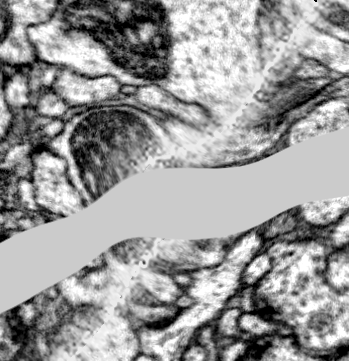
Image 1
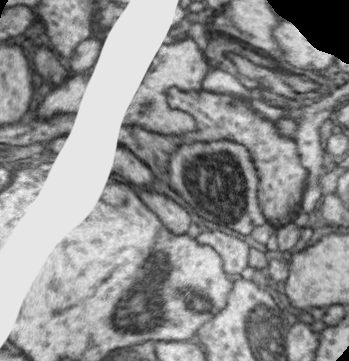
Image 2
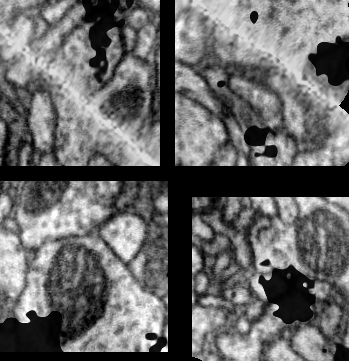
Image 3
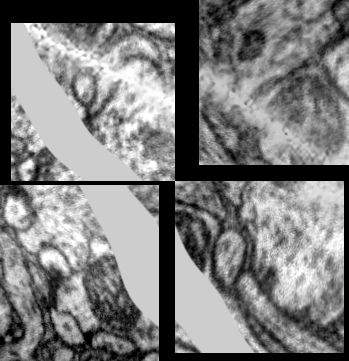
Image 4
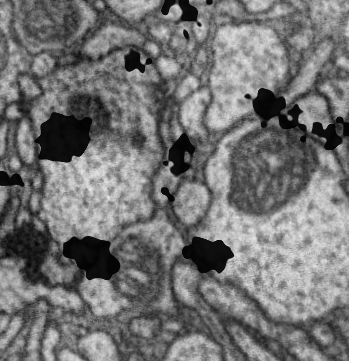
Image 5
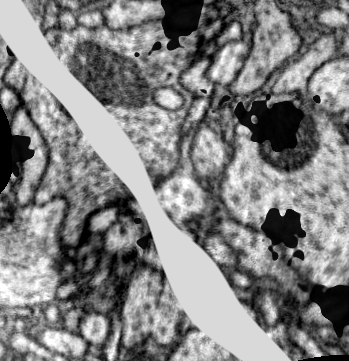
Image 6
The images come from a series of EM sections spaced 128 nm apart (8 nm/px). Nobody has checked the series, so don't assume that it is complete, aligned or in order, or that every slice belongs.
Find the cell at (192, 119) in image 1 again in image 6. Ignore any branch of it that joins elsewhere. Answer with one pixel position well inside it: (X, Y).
(210, 151)

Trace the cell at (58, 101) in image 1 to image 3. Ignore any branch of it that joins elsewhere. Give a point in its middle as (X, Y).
(3, 205)

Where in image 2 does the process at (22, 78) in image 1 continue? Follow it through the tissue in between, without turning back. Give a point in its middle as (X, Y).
(278, 271)

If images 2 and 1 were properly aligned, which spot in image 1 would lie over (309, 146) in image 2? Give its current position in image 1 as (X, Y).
(44, 216)

